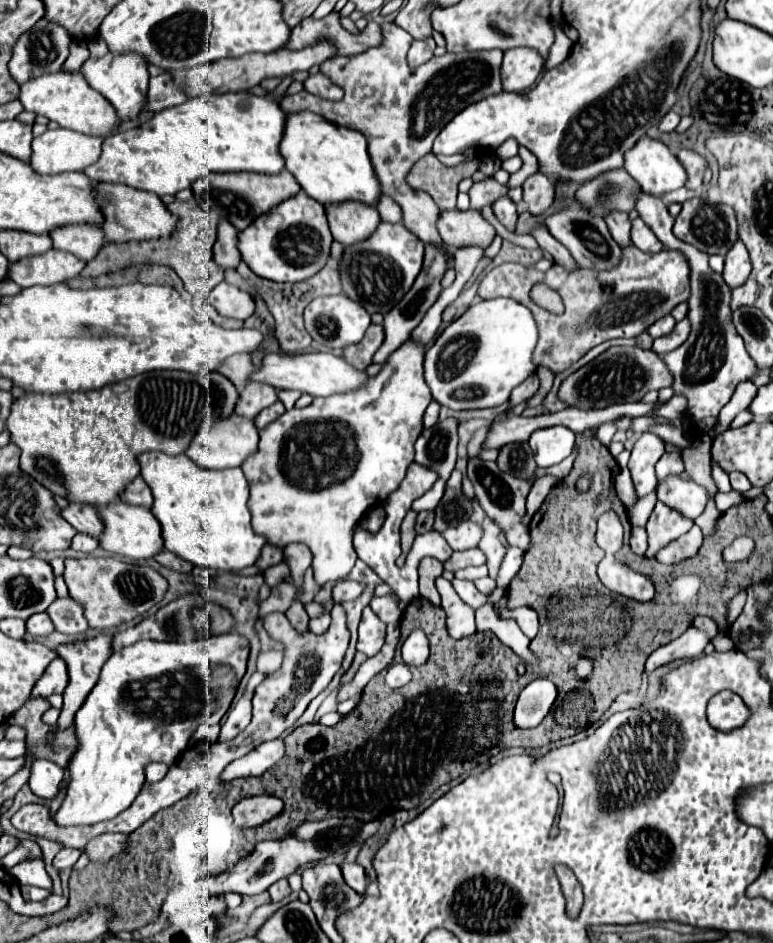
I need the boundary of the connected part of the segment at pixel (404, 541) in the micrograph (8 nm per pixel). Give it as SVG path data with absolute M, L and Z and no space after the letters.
M407 512L403 524L401 524L401 556L397 558L397 566L403 566L409 550L411 550L411 544L415 540L415 530L413 530L413 524L415 524L415 512Z

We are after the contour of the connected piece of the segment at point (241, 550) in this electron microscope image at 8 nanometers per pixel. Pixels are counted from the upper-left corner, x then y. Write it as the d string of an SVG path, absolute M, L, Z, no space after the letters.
M143 452L137 456L141 466L141 476L153 492L151 512L161 524L165 548L175 552L179 558L205 568L215 568L221 572L241 570L245 566L253 566L265 546L265 538L251 530L251 514L247 508L249 486L241 468L231 470L199 470L185 454L169 456L163 452Z

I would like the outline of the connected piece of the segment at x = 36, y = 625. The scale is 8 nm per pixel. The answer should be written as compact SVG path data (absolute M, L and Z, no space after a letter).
M41 612L41 614L35 614L27 620L27 632L33 634L33 636L49 636L53 632L53 622L51 618L47 616L47 612Z

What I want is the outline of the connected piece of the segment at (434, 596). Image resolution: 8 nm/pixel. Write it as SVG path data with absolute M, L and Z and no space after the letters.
M423 558L419 564L419 592L423 598L441 604L435 580L443 574L443 564L437 558Z

